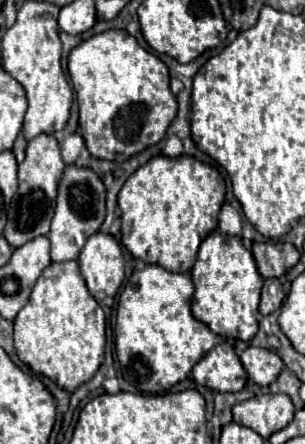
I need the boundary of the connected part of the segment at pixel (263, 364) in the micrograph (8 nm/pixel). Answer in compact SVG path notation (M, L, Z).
M247 347L239 357L249 379L257 385L271 385L285 367L275 351L261 347Z

